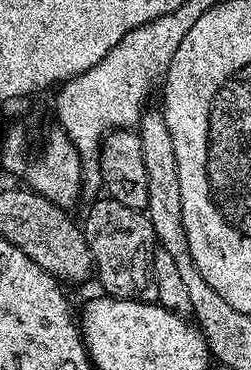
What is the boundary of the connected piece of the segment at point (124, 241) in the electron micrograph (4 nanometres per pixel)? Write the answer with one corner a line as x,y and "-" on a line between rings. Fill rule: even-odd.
108,197
98,198
97,201
98,203
86,213
85,223
83,219
83,230
87,245
91,249
95,279
101,282
102,288
100,290
115,299
138,299
141,303
157,302
153,253
158,250
159,244
153,232
149,216
144,211
127,209
123,205
119,205
119,201

